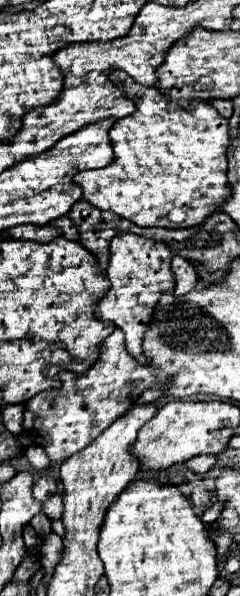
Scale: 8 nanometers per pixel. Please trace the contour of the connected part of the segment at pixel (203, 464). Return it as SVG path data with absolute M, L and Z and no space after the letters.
M193 456L189 460L183 462L187 470L195 472L195 474L205 474L209 468L213 468L217 464L217 456Z

